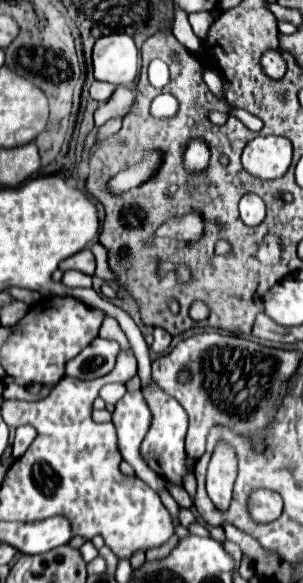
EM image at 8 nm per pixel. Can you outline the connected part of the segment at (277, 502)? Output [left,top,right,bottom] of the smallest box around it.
[247,490,283,516]

